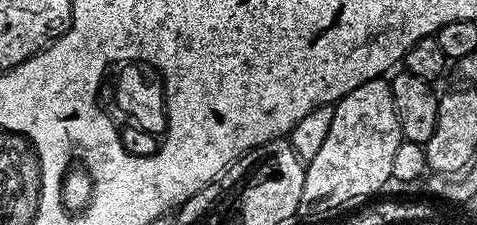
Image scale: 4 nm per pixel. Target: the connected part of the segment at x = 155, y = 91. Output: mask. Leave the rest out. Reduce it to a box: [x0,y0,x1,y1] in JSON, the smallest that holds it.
[97,61,171,145]

